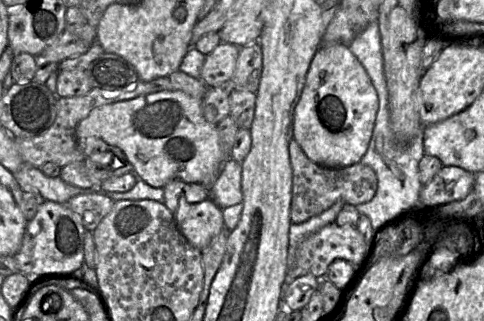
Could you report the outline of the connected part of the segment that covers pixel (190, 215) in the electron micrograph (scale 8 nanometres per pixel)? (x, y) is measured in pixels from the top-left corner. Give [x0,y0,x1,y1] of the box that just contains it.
[174,198,225,251]

